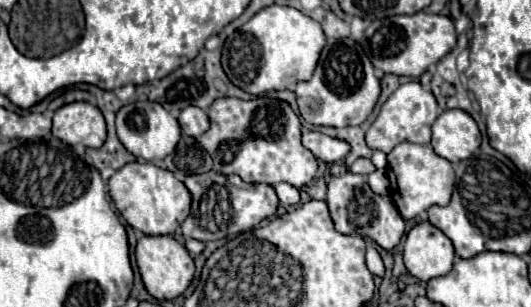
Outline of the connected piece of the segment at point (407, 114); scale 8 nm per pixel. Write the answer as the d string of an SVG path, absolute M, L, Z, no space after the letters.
M419 82L401 84L381 106L379 116L367 130L367 146L371 150L383 150L385 154L393 150L393 146L401 142L415 142L427 144L431 140L431 124L439 116L439 106L431 90L425 90Z

